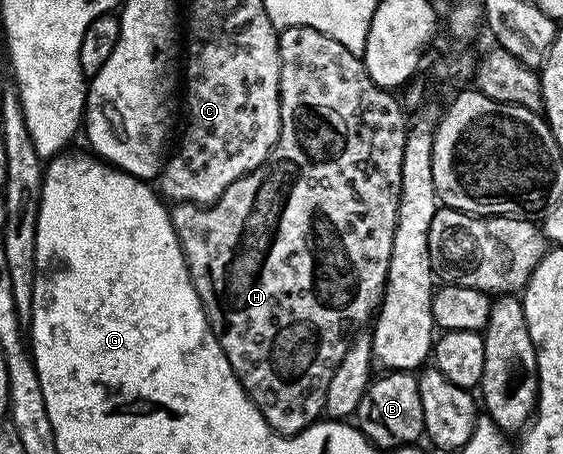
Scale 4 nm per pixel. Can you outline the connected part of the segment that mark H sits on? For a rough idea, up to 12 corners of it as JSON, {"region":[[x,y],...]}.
{"region":[[286,27],[281,132],[171,218],[281,435],[381,306],[407,118]]}

